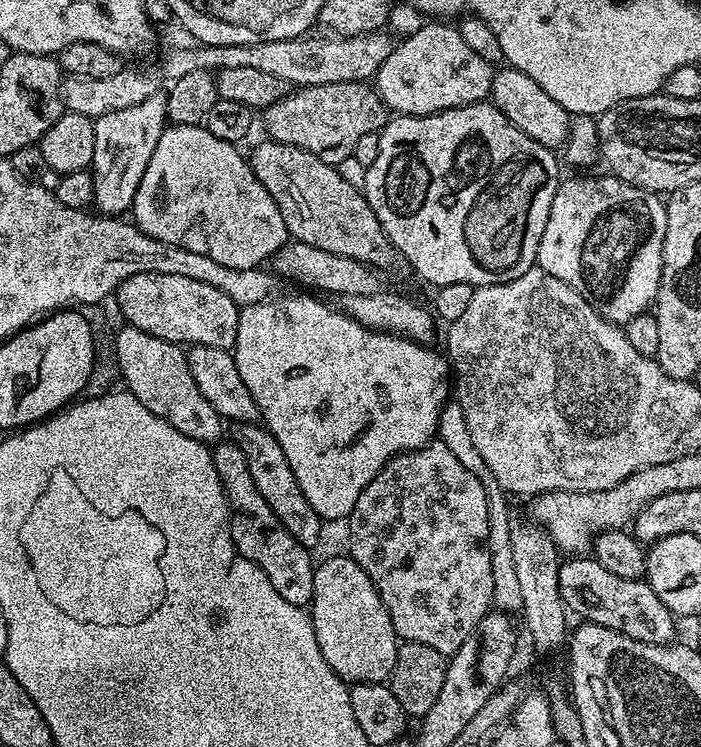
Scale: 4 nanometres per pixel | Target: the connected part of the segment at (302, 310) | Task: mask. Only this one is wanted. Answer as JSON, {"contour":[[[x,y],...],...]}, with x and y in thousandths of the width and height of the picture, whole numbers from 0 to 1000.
{"contour":[[[434,394],[439,396],[411,396],[407,402],[395,402],[388,399],[381,406],[357,410],[355,412],[345,412],[342,415],[342,424],[340,426],[340,452],[337,454],[337,465],[334,475],[337,479],[340,497],[345,501],[345,510],[351,511],[351,518],[361,529],[362,538],[371,550],[371,562],[375,572],[382,574],[382,578],[397,592],[397,597],[402,597],[402,608],[408,608],[408,618],[414,618],[414,629],[419,629],[419,640],[425,640],[425,651],[431,651],[431,661],[437,661],[437,672],[442,672],[442,677],[448,677],[448,683],[456,691],[458,697],[468,699],[468,696],[489,697],[505,683],[505,672],[511,672],[511,661],[516,661],[516,656],[522,656],[522,651],[528,651],[528,645],[548,625],[558,618],[561,613],[571,605],[589,605],[593,600],[602,600],[612,593],[622,584],[622,572],[625,570],[625,560],[631,554],[633,542],[642,535],[642,487],[632,475],[628,477],[621,471],[616,463],[602,461],[596,456],[583,455],[575,448],[561,447],[559,444],[542,444],[534,440],[524,439],[524,436],[514,434],[502,423],[496,423],[484,411],[472,412],[468,407],[461,407],[456,400],[445,394]]]}

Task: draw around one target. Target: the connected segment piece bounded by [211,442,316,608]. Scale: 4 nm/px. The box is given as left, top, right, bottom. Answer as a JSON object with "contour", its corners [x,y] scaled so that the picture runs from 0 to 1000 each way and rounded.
{"contour":[[[314,592],[301,601],[305,629],[311,629],[311,640],[320,652],[320,665],[325,668],[325,697],[328,699],[328,715],[338,739],[350,744],[379,774],[385,774],[385,784],[408,801],[419,811],[434,814],[444,810],[448,795],[448,759],[447,740],[434,734],[397,699],[391,683],[374,667],[368,651],[362,651],[362,640],[357,640],[357,624],[351,618],[351,608],[340,602],[340,597],[330,592]]]}

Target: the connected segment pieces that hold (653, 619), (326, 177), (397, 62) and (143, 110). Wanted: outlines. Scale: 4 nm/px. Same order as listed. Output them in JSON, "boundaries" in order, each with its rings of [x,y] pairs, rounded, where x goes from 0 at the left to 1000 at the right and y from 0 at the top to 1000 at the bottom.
{"boundaries":[[[[810,747],[800,754],[796,784],[806,814],[812,821],[823,819],[829,831],[874,841],[889,851],[923,862],[957,862],[966,855],[966,826],[949,811],[944,801],[933,795],[923,775],[882,774],[882,768],[870,768],[870,763],[847,747]]],[[[381,185],[372,187],[372,193],[361,195],[359,205],[352,205],[351,213],[395,272],[417,321],[454,329],[454,335],[471,335],[471,340],[488,340],[488,345],[505,345],[548,367],[573,353],[571,336],[545,308],[545,297],[528,281],[518,256],[499,249],[481,221],[459,217],[459,212],[448,212],[448,206],[425,195]]],[[[605,29],[595,43],[588,43],[575,55],[566,58],[556,78],[545,83],[542,92],[534,103],[534,116],[548,133],[551,141],[561,151],[573,155],[612,155],[621,150],[635,150],[643,145],[658,145],[666,139],[682,139],[695,135],[702,126],[702,104],[705,87],[693,83],[665,62],[659,52],[655,36],[639,29]]],[[[218,131],[200,141],[185,142],[184,146],[146,153],[134,161],[134,212],[128,229],[134,249],[131,273],[138,285],[170,290],[187,280],[191,260],[197,260],[197,244],[203,244],[203,233],[208,233],[208,222],[214,222],[214,206],[220,206],[220,195],[225,195],[225,185],[231,185],[238,157],[238,133]]]]}

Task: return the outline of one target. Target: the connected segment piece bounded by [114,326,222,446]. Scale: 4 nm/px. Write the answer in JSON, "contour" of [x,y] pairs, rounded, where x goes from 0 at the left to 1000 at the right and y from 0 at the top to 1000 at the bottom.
{"contour":[[[177,436],[171,446],[167,443],[163,459],[175,518],[188,525],[191,533],[214,549],[214,554],[225,554],[231,565],[243,565],[248,576],[265,581],[265,586],[277,586],[285,594],[302,597],[315,588],[315,557],[282,522],[267,487],[268,473],[258,462],[220,452],[220,447],[208,447],[187,436]]]}

